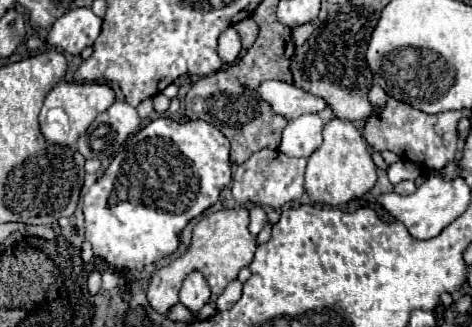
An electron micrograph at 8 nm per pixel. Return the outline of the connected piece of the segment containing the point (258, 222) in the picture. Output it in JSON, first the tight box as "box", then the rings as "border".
{"box":[249,206,267,236],"border":[[[251,206],[249,208],[249,232],[251,232],[251,236],[257,236],[263,230],[265,222],[267,222],[265,210],[261,206]]]}

